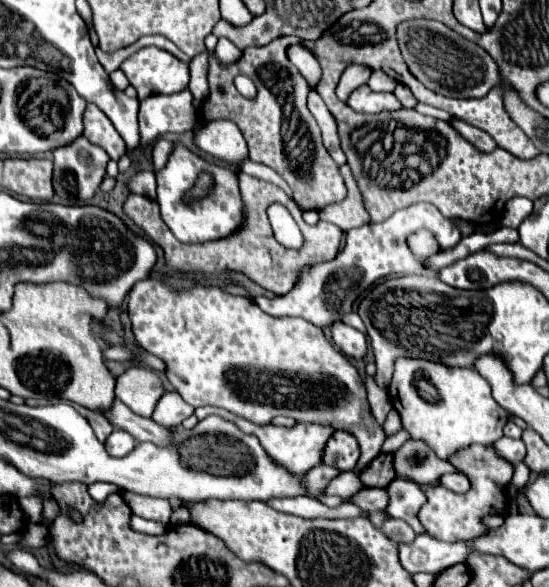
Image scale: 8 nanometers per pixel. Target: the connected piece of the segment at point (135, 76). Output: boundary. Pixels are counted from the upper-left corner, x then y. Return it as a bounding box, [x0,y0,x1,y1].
[120,46,190,100]

